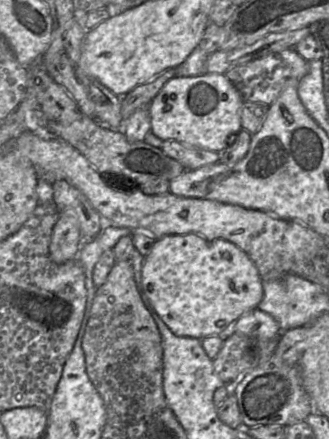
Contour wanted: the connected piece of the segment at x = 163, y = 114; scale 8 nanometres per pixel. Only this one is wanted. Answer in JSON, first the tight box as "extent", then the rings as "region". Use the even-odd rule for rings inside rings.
{"extent":[148,74,243,153],"region":[[[224,74],[175,77],[165,84],[148,106],[151,133],[162,141],[175,140],[221,153],[233,144],[236,135],[243,129],[240,117],[243,102],[237,89]]]}

